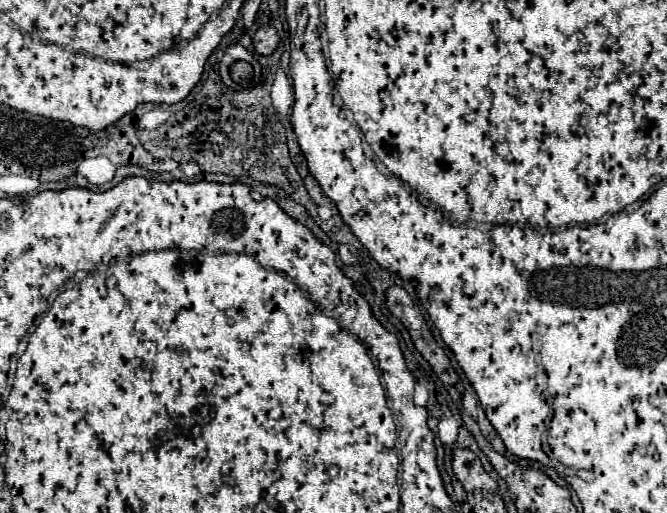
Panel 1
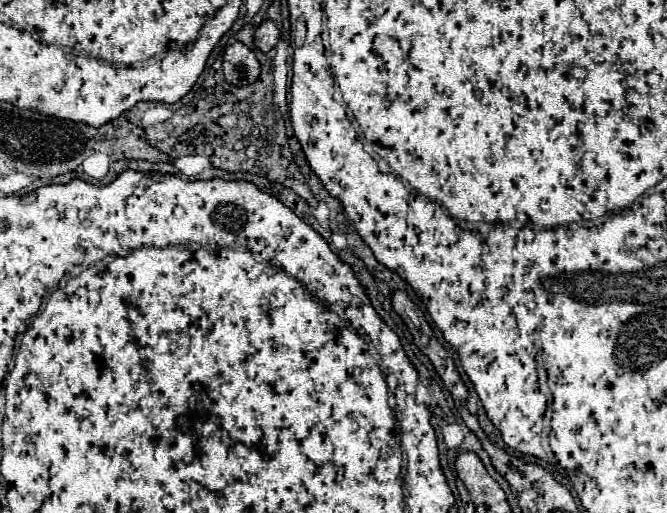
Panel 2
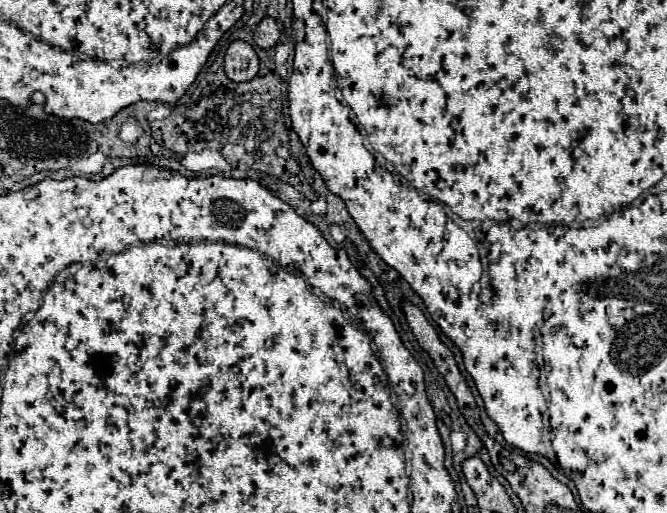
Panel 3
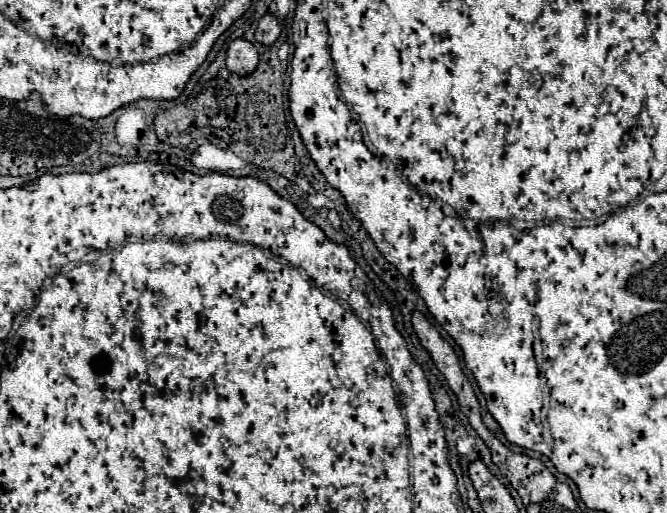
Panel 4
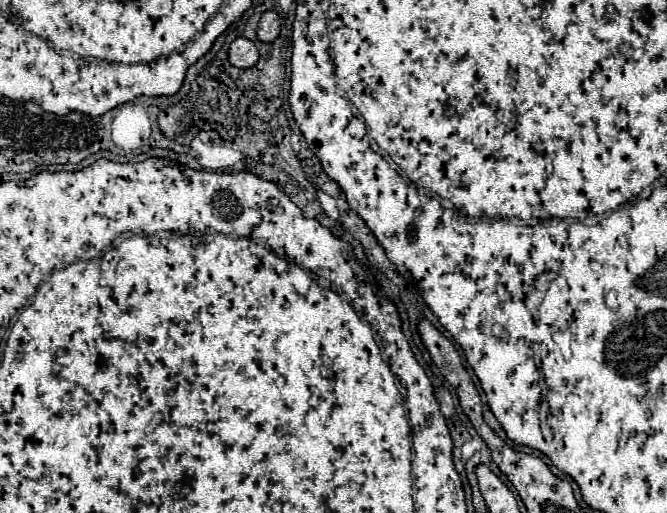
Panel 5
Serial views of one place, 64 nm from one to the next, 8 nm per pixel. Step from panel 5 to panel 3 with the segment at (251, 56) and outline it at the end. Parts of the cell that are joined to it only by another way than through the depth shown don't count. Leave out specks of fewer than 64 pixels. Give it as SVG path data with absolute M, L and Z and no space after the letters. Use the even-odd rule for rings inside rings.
M234 40L224 58L224 70L234 82L248 82L258 74L258 56L248 42Z

